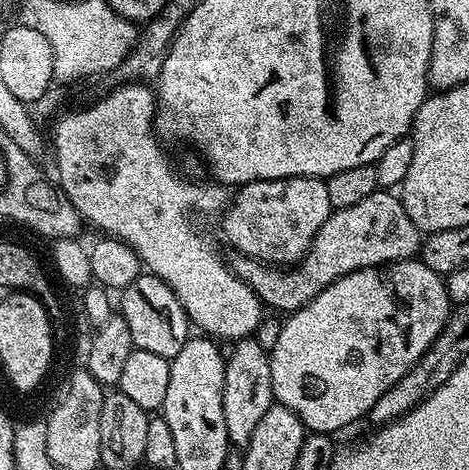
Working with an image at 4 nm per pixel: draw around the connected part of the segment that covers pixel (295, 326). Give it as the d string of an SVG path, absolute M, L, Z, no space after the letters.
M420 258L347 273L347 277L339 277L339 281L327 285L319 297L282 322L279 339L269 352L274 400L291 409L301 424L313 433L334 433L351 426L356 419L364 420L375 401L427 353L450 314L445 279L435 273L435 269L427 269Z

